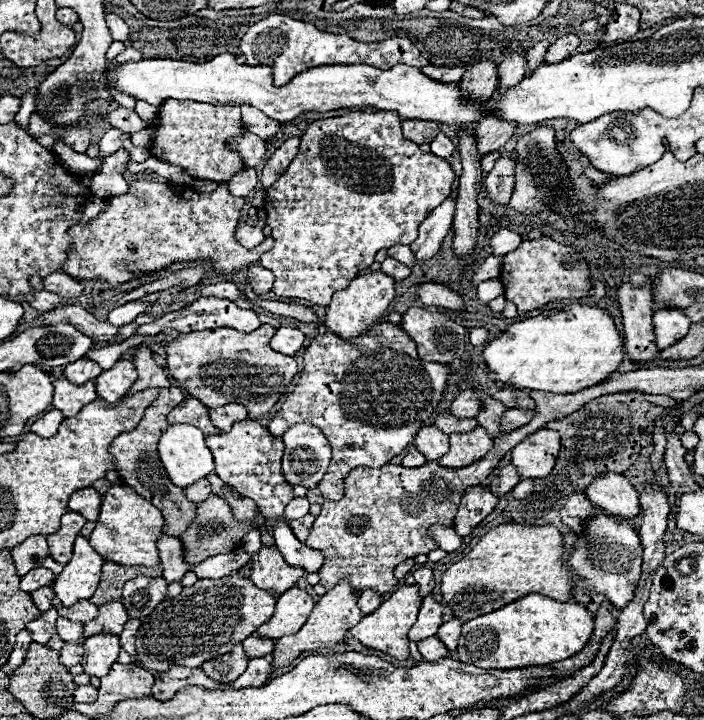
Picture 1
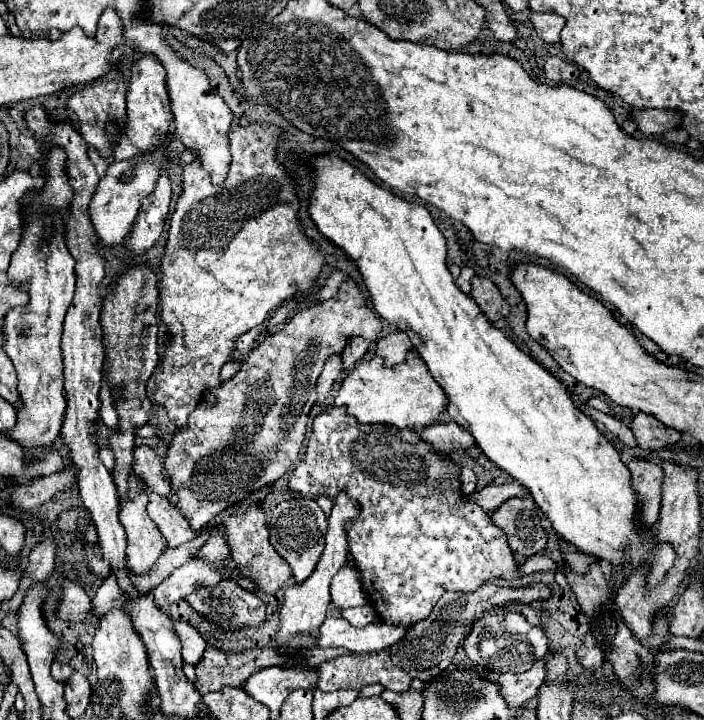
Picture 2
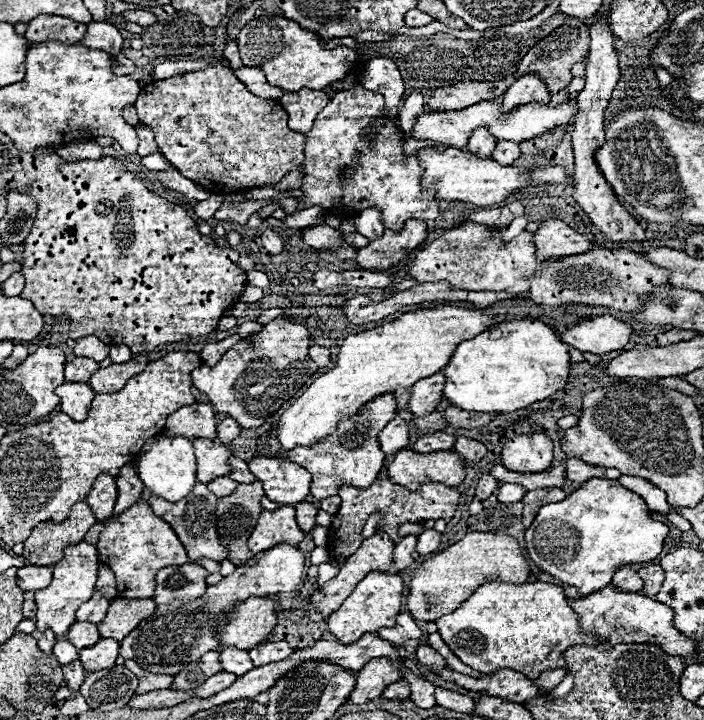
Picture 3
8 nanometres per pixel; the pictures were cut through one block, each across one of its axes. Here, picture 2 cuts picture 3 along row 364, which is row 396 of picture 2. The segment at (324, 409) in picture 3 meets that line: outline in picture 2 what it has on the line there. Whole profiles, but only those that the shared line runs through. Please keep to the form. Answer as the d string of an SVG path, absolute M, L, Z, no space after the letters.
M410 352L406 362L390 368L384 366L380 356L360 362L342 380L334 406L344 406L346 412L362 424L394 424L398 428L420 432L438 420L438 414L446 408L446 398L442 388L430 378L430 372L418 352Z

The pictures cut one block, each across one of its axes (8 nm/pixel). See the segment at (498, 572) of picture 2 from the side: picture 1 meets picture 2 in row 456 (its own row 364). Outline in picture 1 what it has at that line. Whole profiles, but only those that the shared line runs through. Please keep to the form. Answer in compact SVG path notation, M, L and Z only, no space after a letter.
M390 322L376 324L368 334L358 336L350 342L344 342L332 332L328 332L326 336L318 336L304 350L302 364L304 370L300 372L298 384L286 396L282 408L274 414L272 422L268 424L268 430L274 436L282 436L296 422L310 422L322 428L332 446L330 468L318 484L326 500L340 500L340 496L344 494L344 480L352 468L364 464L380 468L388 464L394 456L402 454L404 448L418 434L418 428L434 414L452 374L446 364L420 360L416 354L416 344L410 340L410 336Z

